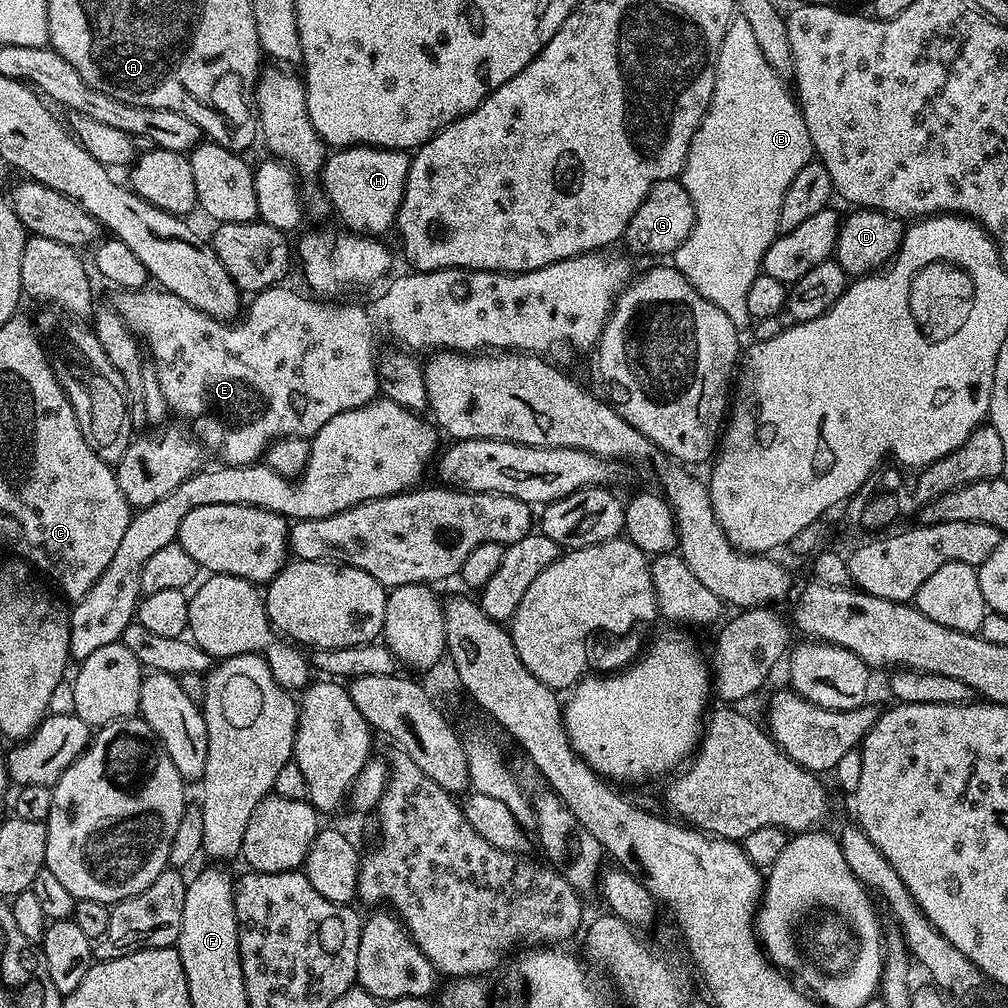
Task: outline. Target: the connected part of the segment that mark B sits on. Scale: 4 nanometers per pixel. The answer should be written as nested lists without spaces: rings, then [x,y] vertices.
[[[739,14],[733,15],[718,50],[710,106],[690,142],[684,169],[678,177],[686,194],[690,194],[690,202],[694,202],[696,225],[690,230],[690,238],[678,246],[674,266],[706,302],[714,302],[714,306],[734,322],[737,330],[744,330],[747,324],[749,327],[753,323],[746,298],[754,278],[761,275],[766,250],[780,232],[778,214],[782,210],[782,198],[786,190],[790,190],[790,182],[794,182],[798,170],[813,160],[810,130],[806,130],[793,89],[774,71],[770,62],[766,62],[750,30],[750,22]]]

